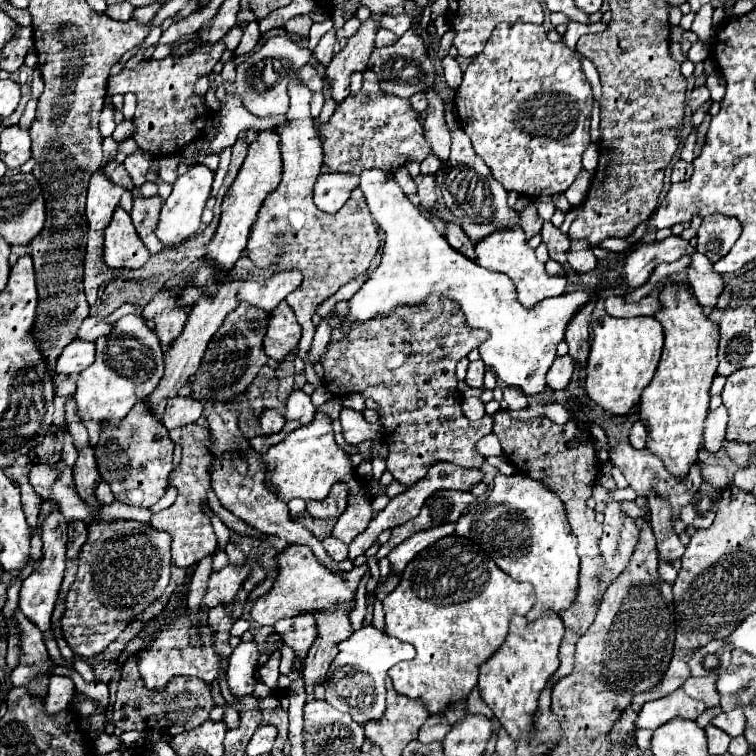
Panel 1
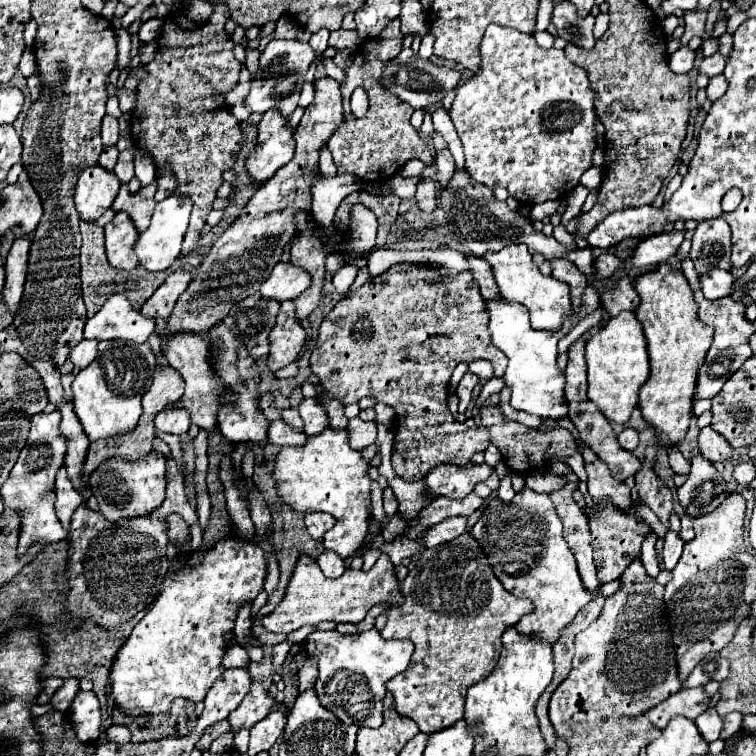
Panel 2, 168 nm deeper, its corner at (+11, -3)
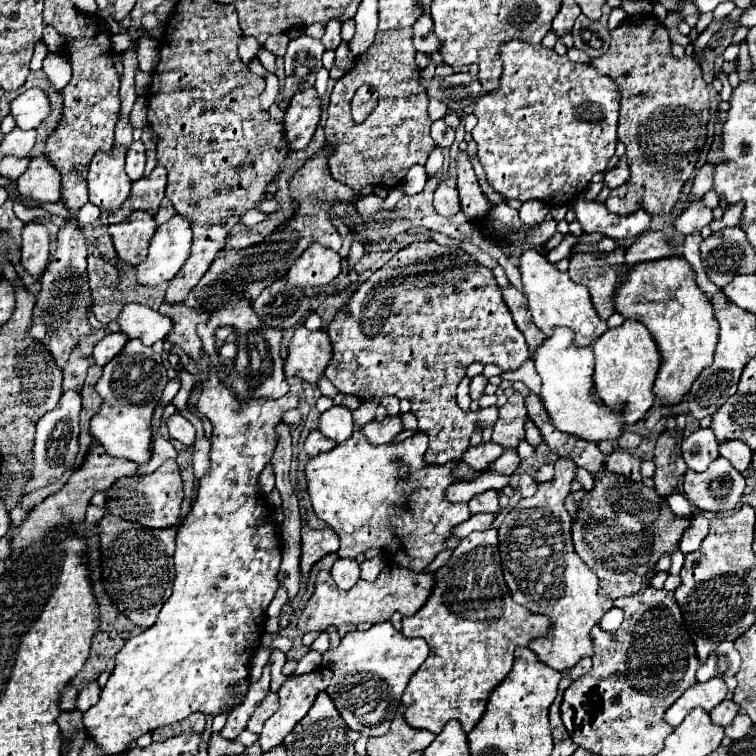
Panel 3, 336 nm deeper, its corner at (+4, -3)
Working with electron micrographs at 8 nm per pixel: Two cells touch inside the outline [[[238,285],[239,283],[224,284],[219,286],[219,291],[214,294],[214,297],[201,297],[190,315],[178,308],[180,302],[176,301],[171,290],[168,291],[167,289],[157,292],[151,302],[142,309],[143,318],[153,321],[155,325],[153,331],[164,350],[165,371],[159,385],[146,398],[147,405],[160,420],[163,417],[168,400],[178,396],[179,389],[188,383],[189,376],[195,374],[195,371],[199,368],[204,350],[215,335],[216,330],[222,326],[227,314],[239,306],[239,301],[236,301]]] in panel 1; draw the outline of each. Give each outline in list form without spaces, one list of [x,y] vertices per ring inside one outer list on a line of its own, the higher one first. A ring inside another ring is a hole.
[[[239,283],[233,285],[224,284],[219,286],[219,291],[214,294],[214,297],[201,297],[187,318],[180,336],[174,340],[168,350],[164,351],[165,371],[159,385],[146,398],[147,405],[160,420],[163,417],[168,400],[178,396],[179,389],[188,383],[189,376],[195,374],[195,371],[199,368],[204,356],[204,350],[206,350],[208,343],[215,335],[216,330],[222,326],[227,314],[239,306],[239,301],[236,301],[238,285]]]
[[[162,289],[157,292],[143,310],[143,318],[153,321],[155,332],[161,348],[166,351],[174,340],[180,336],[189,315],[178,308],[180,302],[176,301],[171,290]]]

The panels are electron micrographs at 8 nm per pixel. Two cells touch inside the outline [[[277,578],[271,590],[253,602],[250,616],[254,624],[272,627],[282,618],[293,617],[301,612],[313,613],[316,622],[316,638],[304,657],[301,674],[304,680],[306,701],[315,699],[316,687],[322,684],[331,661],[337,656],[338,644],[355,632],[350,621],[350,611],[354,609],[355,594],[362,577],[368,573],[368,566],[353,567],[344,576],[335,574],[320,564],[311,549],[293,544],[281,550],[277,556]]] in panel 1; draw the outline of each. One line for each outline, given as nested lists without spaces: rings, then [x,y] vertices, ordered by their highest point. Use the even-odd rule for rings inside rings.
[[[293,544],[281,550],[277,556],[277,578],[271,590],[253,602],[250,616],[254,624],[272,627],[282,618],[293,617],[301,612],[313,613],[314,610],[331,610],[344,606],[354,609],[355,594],[362,577],[368,573],[368,566],[353,567],[344,576],[335,574],[320,564],[311,549],[304,545]]]
[[[350,609],[314,610],[316,638],[304,657],[301,674],[304,680],[306,701],[315,699],[316,687],[322,684],[331,661],[337,656],[338,644],[355,632],[350,621]]]

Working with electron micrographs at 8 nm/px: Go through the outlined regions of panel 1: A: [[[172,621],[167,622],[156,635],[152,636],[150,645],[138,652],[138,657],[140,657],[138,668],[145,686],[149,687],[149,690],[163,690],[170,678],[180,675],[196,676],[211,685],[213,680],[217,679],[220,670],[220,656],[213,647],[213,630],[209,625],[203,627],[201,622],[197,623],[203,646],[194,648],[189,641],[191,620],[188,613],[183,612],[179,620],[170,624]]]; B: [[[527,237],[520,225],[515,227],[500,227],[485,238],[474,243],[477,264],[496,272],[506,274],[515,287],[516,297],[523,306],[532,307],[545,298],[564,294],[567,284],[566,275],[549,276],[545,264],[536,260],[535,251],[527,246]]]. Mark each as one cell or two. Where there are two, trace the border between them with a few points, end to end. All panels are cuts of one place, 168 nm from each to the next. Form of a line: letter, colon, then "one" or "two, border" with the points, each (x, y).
A: one
B: one

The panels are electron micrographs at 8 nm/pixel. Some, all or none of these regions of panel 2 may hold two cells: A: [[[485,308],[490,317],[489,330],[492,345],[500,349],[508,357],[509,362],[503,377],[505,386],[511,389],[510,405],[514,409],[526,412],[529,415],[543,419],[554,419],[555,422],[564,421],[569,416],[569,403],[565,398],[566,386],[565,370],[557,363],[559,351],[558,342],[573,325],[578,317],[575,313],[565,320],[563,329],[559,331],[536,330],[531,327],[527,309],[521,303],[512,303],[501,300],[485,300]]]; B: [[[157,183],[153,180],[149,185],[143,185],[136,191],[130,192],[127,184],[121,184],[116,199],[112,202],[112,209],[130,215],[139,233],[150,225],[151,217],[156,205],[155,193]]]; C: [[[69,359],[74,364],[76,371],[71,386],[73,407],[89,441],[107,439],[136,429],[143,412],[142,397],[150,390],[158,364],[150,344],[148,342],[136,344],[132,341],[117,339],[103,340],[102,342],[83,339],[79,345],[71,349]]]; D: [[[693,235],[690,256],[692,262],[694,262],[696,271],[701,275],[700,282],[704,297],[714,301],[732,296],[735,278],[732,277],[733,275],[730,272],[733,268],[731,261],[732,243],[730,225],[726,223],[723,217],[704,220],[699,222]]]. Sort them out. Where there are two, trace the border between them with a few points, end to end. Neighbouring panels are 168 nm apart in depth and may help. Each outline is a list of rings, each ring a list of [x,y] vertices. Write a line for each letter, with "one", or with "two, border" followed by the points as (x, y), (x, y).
A: one
B: one
C: two, border (99, 342), (95, 358), (86, 366), (76, 371)
D: two, border (729, 271), (716, 267), (709, 273), (701, 276)

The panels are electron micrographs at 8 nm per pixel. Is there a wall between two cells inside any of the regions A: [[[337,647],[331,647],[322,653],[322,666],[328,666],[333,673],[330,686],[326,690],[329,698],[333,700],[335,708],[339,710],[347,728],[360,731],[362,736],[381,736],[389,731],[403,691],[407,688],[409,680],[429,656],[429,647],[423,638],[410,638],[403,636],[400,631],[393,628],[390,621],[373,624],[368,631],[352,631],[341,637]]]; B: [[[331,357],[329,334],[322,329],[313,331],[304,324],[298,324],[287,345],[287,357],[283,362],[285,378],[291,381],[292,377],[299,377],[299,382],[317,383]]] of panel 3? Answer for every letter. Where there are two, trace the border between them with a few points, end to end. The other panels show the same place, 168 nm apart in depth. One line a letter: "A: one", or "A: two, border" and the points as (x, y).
A: one
B: one

